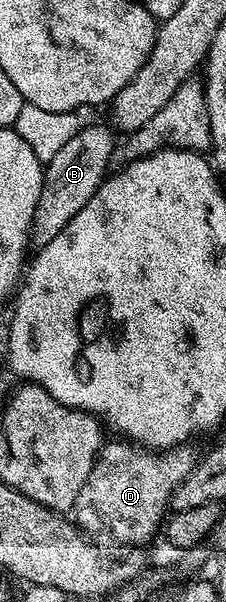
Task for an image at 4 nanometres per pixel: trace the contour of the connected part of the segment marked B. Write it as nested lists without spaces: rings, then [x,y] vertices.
[[[109,124],[106,125],[79,128],[78,133],[68,139],[68,144],[57,155],[52,155],[50,161],[45,162],[40,203],[36,207],[34,223],[30,228],[30,245],[35,250],[52,243],[52,239],[56,239],[56,235],[60,235],[60,231],[64,231],[64,227],[72,223],[73,217],[83,209],[84,203],[88,203],[88,199],[96,195],[96,191],[106,180],[110,157],[112,161],[116,153],[115,130]]]

